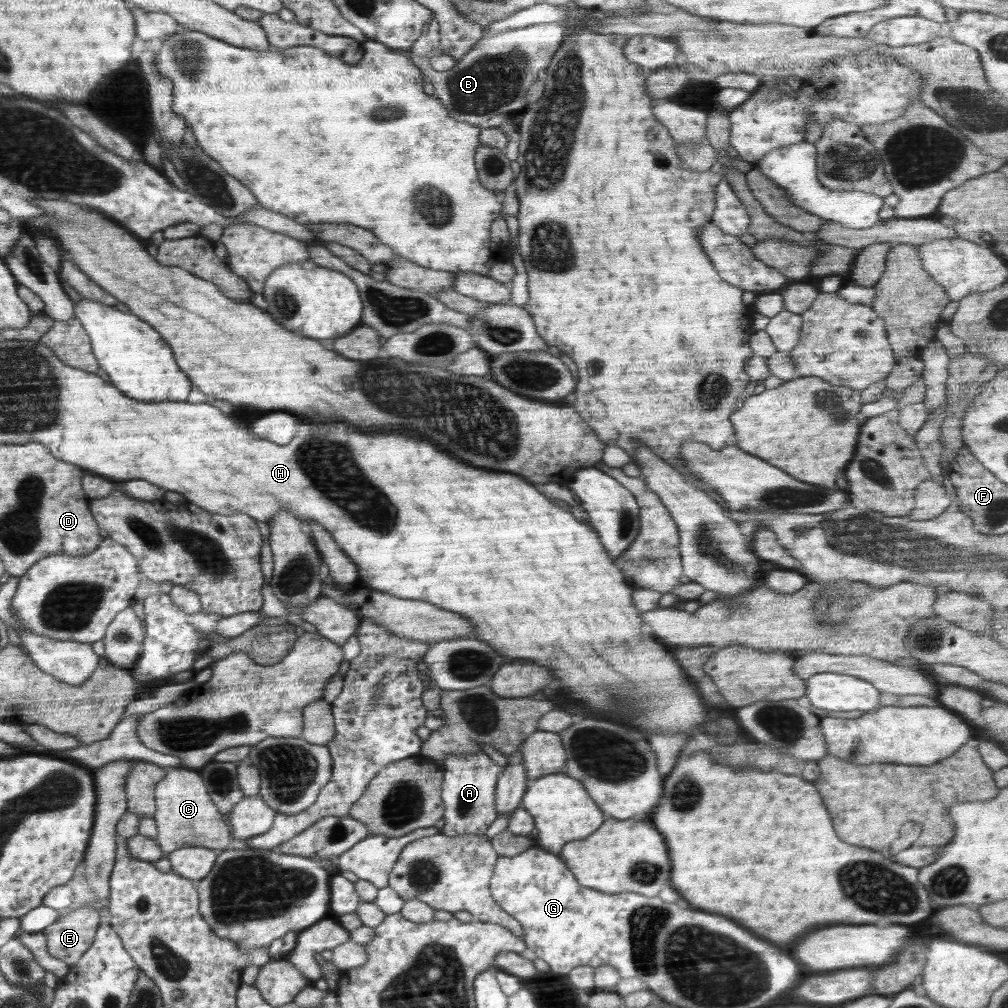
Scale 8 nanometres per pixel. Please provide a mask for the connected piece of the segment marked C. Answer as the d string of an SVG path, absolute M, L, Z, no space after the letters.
M174 767L155 786L155 814L157 824L155 841L160 845L164 856L186 846L202 846L208 849L225 849L230 842L230 827L224 816L214 805L205 782L194 768Z

